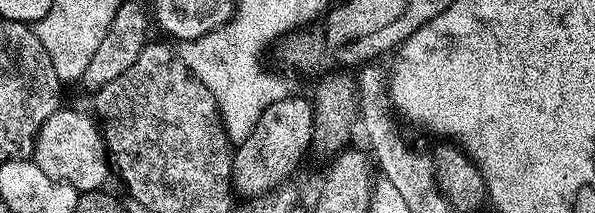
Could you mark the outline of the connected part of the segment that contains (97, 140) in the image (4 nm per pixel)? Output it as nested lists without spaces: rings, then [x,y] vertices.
[[[67,109],[50,113],[38,129],[30,156],[38,169],[46,173],[46,177],[70,185],[78,193],[101,190],[108,179],[108,165],[110,169],[110,155],[105,148],[101,128],[98,125],[96,128],[97,120],[89,115]]]

